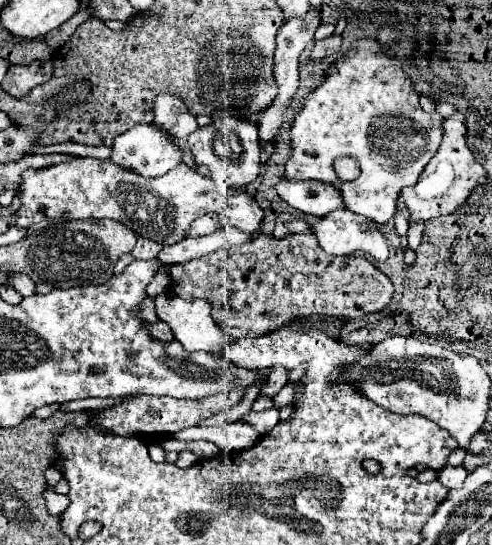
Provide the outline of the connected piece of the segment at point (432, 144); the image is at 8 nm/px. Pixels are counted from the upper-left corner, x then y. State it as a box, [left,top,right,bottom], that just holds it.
[285,39,443,223]

